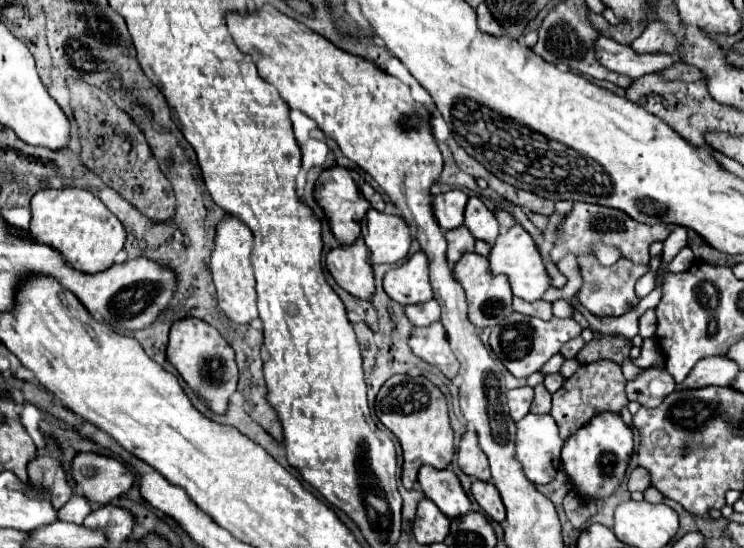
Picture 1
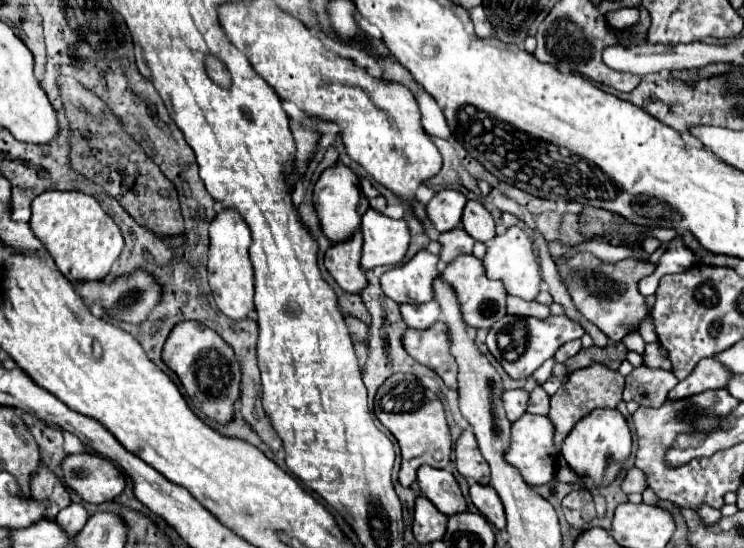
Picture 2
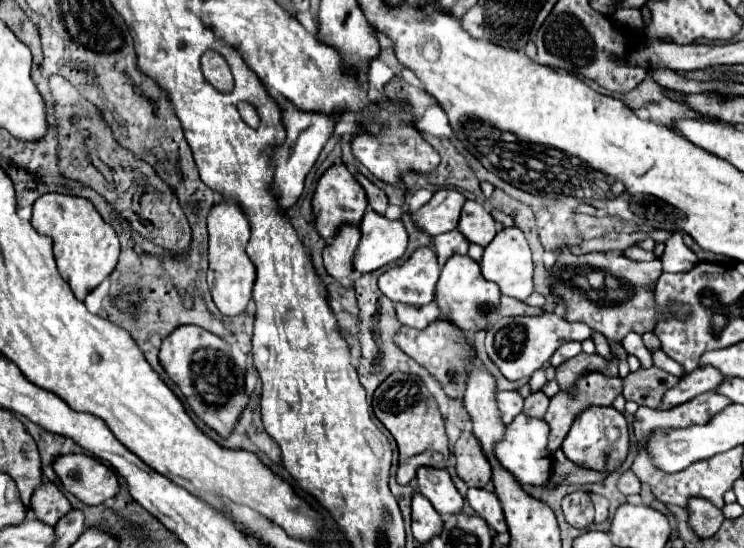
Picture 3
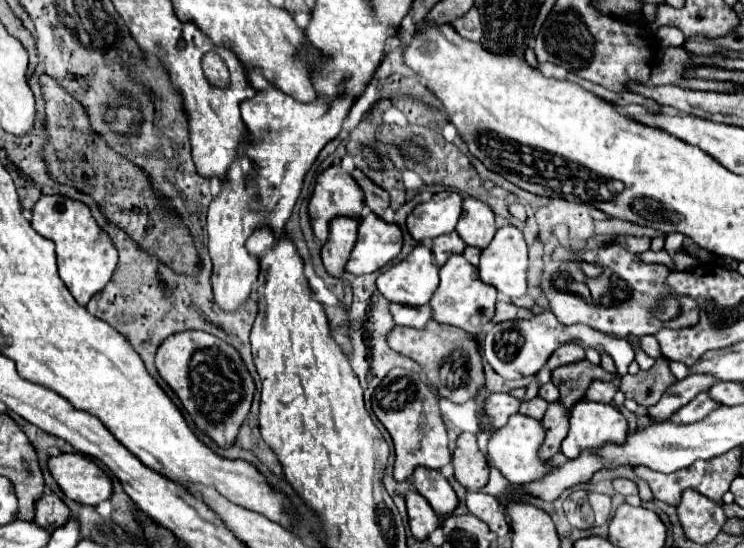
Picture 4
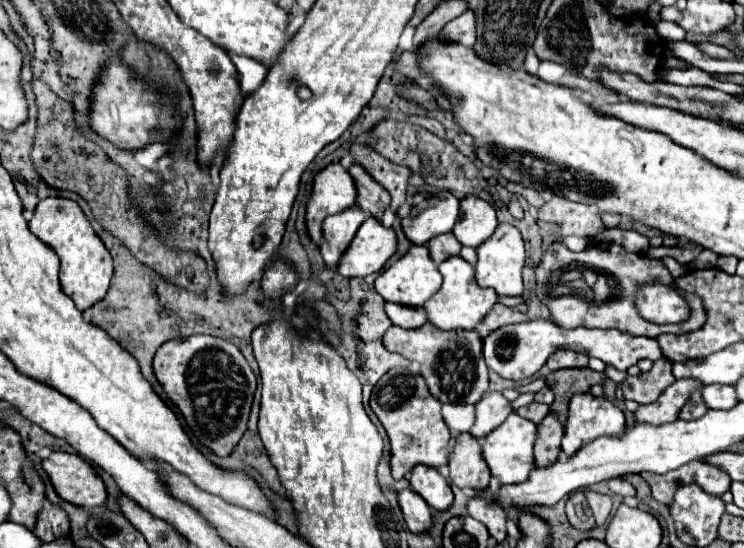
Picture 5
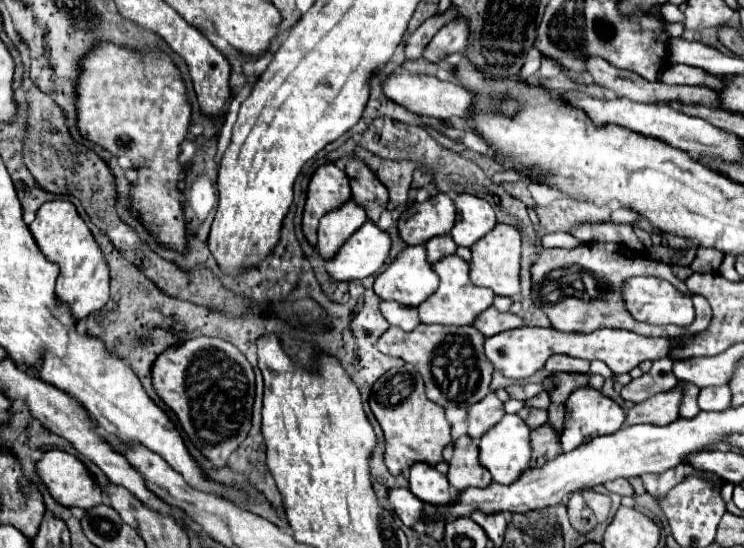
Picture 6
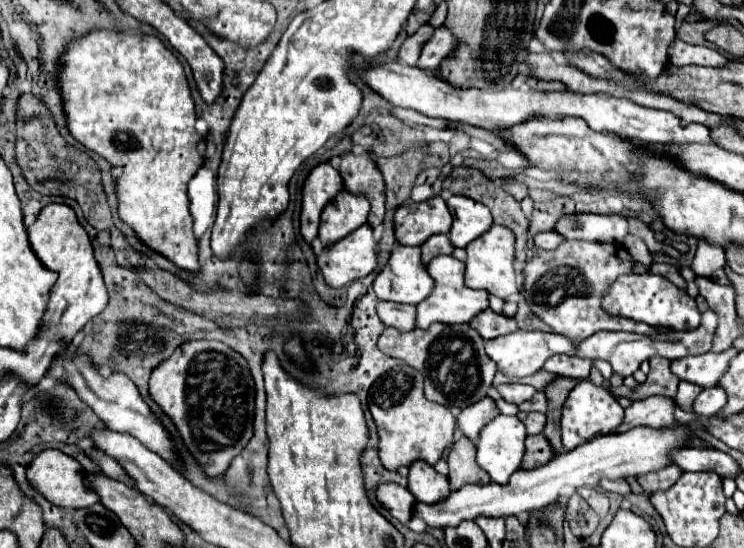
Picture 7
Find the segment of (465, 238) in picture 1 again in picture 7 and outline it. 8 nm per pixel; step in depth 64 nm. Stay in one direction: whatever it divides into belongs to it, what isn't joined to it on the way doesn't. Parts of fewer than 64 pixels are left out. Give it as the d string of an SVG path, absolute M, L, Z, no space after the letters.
M436 234L432 238L428 238L424 244L422 244L422 260L426 260L426 264L434 258L434 256L440 256L440 254L450 254L454 250L450 238L446 234Z

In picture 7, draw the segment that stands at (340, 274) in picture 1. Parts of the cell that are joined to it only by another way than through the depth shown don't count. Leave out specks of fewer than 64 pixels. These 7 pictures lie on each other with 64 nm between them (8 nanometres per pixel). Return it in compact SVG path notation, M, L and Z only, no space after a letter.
M342 192L342 196L336 196L336 200L328 204L328 208L324 208L322 212L320 234L318 234L322 246L328 248L338 240L346 238L362 224L366 224L368 210L370 204L368 200L364 200L364 196L352 196L350 192Z

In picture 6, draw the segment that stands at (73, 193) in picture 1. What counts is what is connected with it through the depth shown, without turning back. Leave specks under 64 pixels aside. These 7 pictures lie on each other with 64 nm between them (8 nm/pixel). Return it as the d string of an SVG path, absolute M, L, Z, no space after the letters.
M68 200L44 202L36 212L34 222L30 224L30 232L36 238L36 244L40 246L44 256L52 262L58 262L60 266L56 296L70 304L78 320L100 310L108 302L110 270L98 242L94 240L86 222L80 218L74 204Z

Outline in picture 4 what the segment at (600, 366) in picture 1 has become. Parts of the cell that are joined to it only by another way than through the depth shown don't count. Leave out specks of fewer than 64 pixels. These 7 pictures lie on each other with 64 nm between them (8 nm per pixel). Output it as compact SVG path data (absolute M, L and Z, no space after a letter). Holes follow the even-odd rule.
M594 380L586 394L584 394L584 400L592 400L592 402L604 402L604 404L610 404L614 394L620 390L620 386L616 382L602 382L602 380ZM560 400L552 402L542 418L542 424L546 428L546 438L544 444L540 448L540 458L544 462L550 462L550 458L560 452L560 444L564 440L564 436L568 434L568 426L570 426L570 410L572 408L564 408L564 404Z

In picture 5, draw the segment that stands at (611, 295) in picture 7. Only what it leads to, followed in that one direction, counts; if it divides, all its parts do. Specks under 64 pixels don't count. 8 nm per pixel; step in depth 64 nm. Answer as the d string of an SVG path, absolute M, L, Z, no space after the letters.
M644 286L638 294L638 310L650 322L668 324L668 322L682 322L688 318L690 308L684 302L682 294L670 286Z

